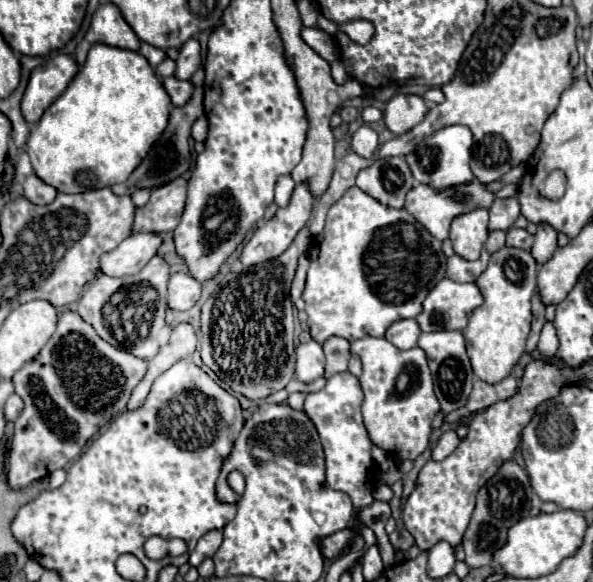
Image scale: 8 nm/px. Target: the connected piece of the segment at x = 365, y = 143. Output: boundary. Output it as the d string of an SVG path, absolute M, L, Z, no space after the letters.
M360 126L350 136L350 150L362 158L372 158L378 148L378 134L370 126Z

